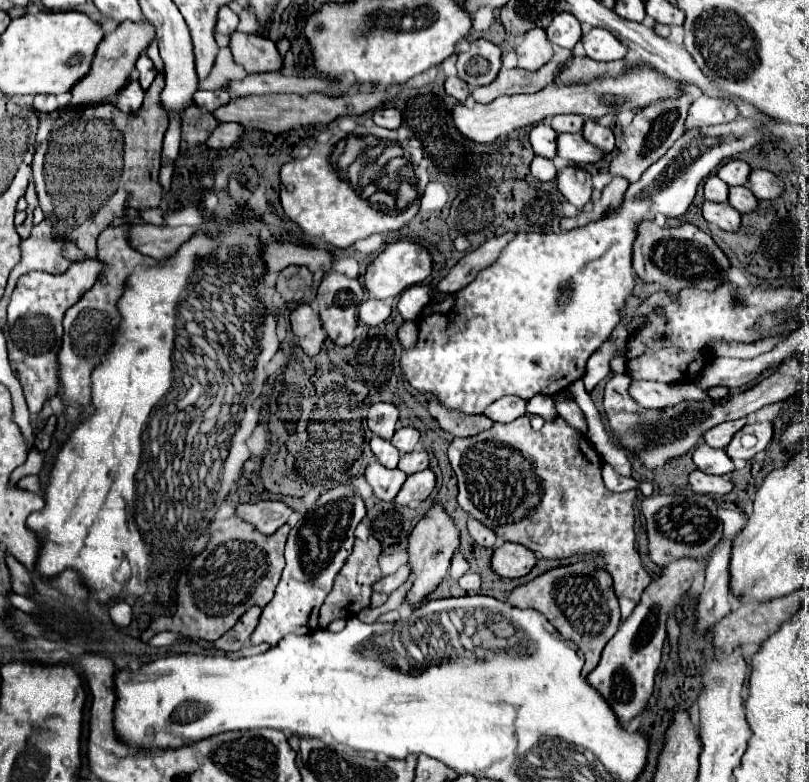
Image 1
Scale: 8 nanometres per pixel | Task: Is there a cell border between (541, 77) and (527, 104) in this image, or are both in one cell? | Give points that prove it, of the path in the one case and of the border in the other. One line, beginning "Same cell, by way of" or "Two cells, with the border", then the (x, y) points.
Two cells, with the border (473, 102), (487, 104), (502, 96), (536, 93), (547, 85), (552, 84)

